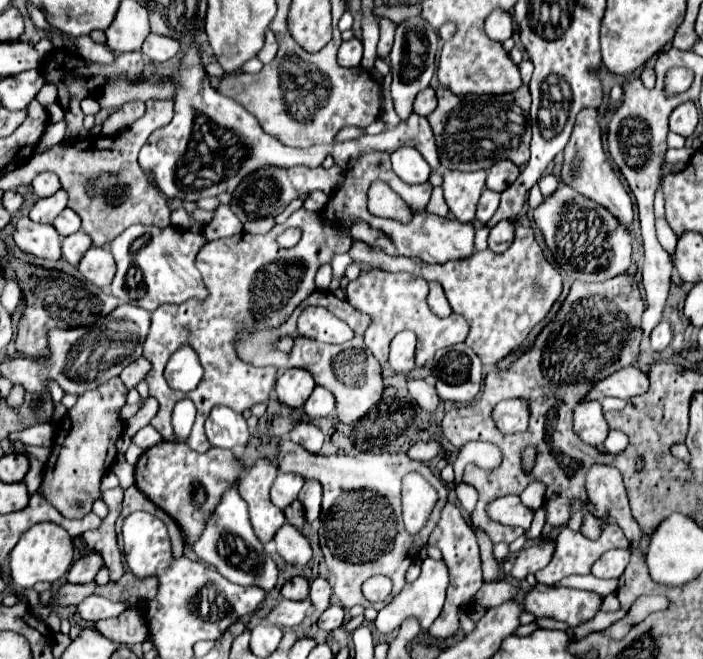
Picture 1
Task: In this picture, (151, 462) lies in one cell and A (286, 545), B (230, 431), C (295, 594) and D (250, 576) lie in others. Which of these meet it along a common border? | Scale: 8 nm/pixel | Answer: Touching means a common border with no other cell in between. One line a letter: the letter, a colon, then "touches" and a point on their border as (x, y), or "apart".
A: apart
B: touches (224, 448)
C: apart
D: touches (211, 517)

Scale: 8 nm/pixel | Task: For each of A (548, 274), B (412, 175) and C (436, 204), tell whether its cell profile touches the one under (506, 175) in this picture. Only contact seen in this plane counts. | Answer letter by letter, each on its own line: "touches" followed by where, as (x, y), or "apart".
A: apart
B: apart
C: apart

